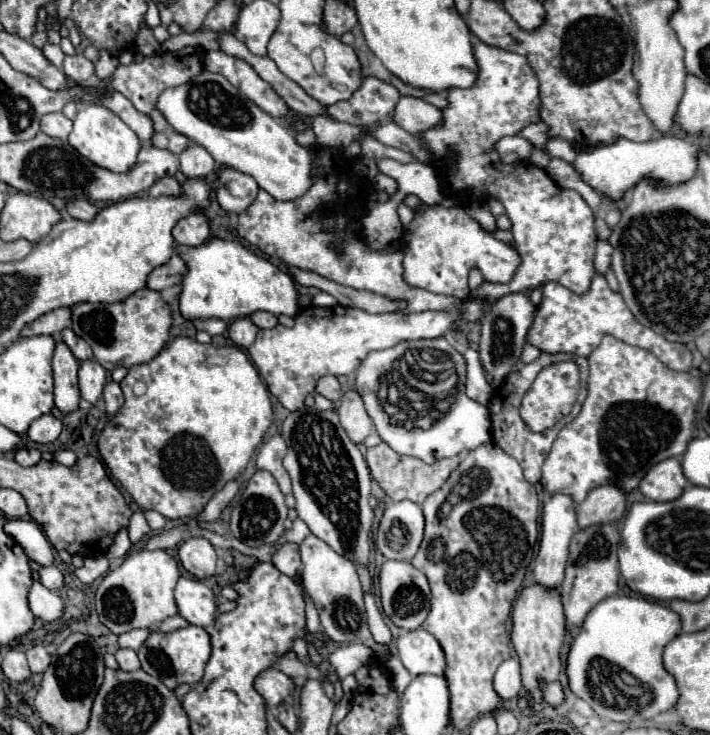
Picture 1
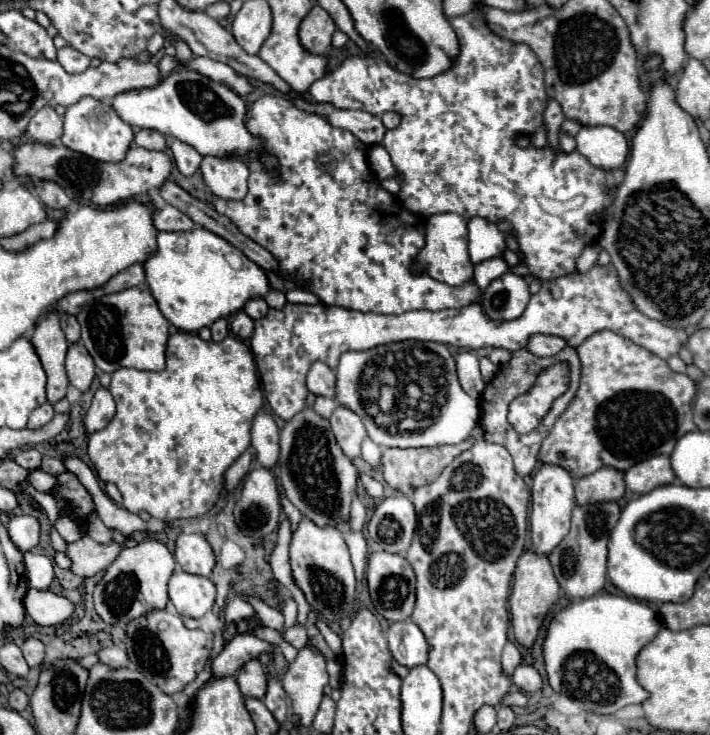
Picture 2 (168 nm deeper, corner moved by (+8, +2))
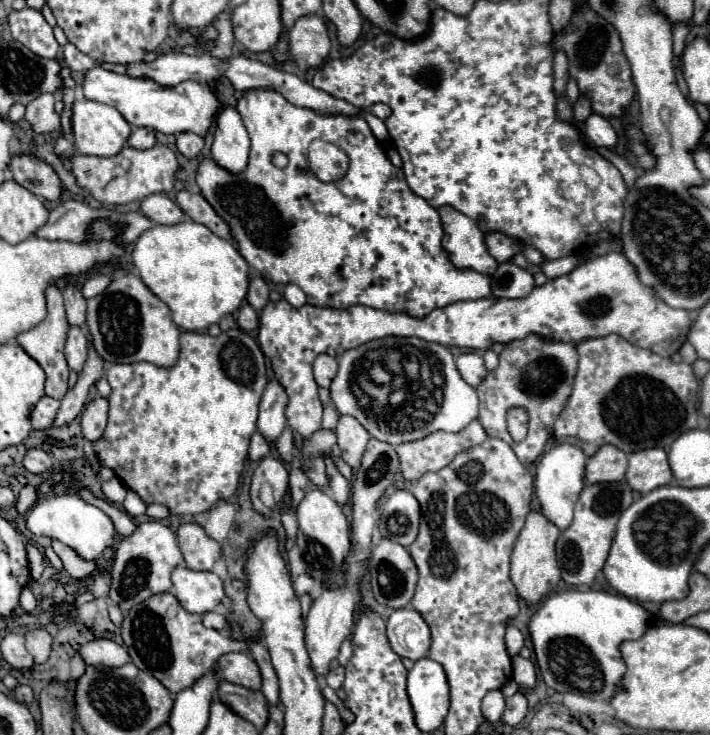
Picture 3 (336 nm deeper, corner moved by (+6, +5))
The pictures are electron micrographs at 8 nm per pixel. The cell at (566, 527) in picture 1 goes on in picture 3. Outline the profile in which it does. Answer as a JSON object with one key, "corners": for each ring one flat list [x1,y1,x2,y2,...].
{"corners":[[556,443,538,461,536,479,534,479,536,497,538,497,540,507,544,509,544,515,558,529,568,529,568,525,572,523,574,503,578,501,578,495,580,495,580,491,584,487,584,467,586,467,586,461,588,461,588,457,584,455,584,451,578,445,570,445,570,443]]}

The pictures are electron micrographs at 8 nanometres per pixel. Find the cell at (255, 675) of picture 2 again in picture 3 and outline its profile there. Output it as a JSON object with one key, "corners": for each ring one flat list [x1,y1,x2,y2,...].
{"corners":[[226,653,216,661,216,675,246,689,260,689,262,677,256,661,248,653]]}

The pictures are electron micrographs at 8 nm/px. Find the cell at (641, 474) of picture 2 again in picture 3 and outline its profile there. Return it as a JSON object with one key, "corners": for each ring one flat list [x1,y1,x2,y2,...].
{"corners":[[652,447,630,453,626,481,638,493,650,493,656,487,670,485,672,471,668,469,666,451,660,447]]}

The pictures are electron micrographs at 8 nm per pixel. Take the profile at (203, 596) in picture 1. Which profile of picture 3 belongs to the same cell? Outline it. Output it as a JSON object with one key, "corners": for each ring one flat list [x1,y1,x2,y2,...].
{"corners":[[178,565,172,573,172,593,190,613,208,613,214,611,222,597,224,587,216,573,212,571,192,571,184,565]]}

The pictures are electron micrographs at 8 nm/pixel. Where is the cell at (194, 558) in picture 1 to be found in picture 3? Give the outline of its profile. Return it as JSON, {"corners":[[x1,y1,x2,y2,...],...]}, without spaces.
{"corners":[[198,523,180,525,176,535,186,567,194,571,212,571,214,563,220,559,222,553,220,543,210,539]]}

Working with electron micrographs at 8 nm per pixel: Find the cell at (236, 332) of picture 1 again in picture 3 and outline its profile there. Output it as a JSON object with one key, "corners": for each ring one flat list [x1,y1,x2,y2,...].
{"corners":[[246,303,240,307,240,313,238,313,238,325,242,331,254,331,258,327,258,313]]}

